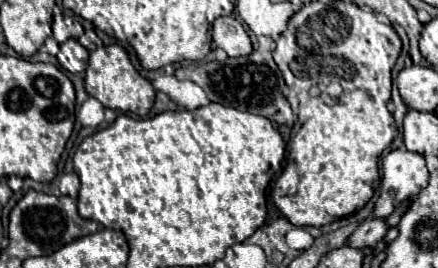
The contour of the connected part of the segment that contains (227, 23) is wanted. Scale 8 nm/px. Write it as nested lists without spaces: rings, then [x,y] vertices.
[[[218,17],[212,25],[212,41],[224,49],[228,57],[244,57],[252,51],[250,37],[236,17]]]

